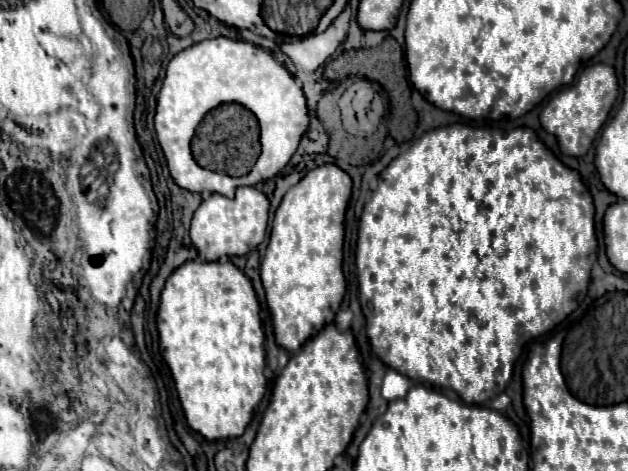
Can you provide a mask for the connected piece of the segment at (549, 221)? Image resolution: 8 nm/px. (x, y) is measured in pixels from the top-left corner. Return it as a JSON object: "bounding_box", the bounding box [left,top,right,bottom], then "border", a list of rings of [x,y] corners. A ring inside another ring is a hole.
{"bounding_box":[356,123,596,405],"border":[[[460,123],[432,129],[416,141],[400,146],[396,159],[380,173],[378,187],[370,201],[366,201],[360,217],[356,275],[360,281],[360,305],[368,323],[366,335],[370,347],[386,367],[408,379],[452,389],[468,405],[484,405],[507,387],[513,375],[513,363],[524,343],[552,331],[586,297],[592,257],[596,261],[596,247],[594,203],[588,189],[582,185],[578,173],[562,165],[552,153],[548,167],[548,149],[538,141],[534,131],[514,129],[502,135],[492,129],[474,129]]]}

